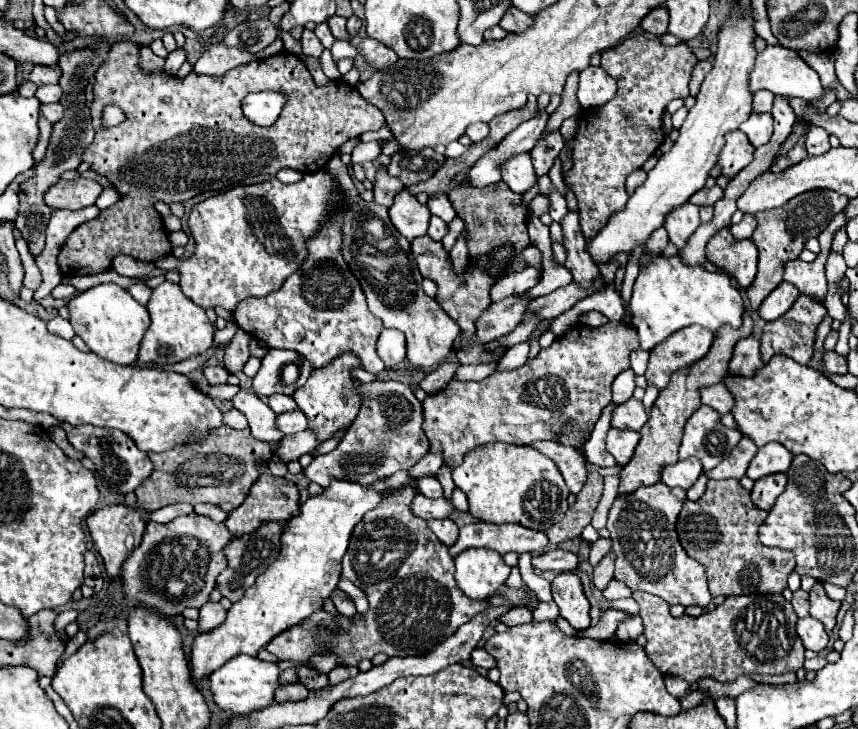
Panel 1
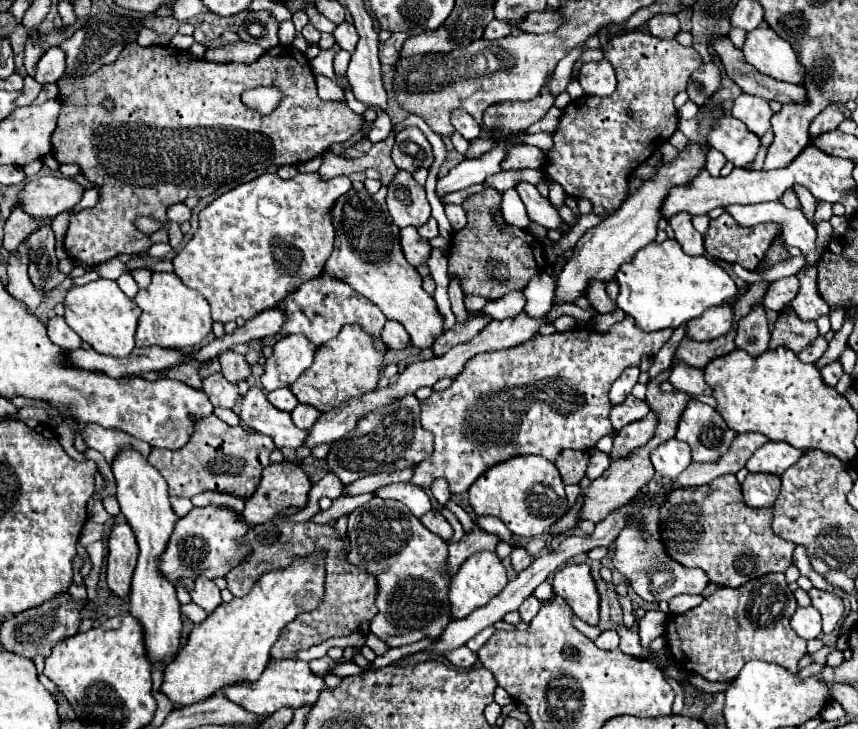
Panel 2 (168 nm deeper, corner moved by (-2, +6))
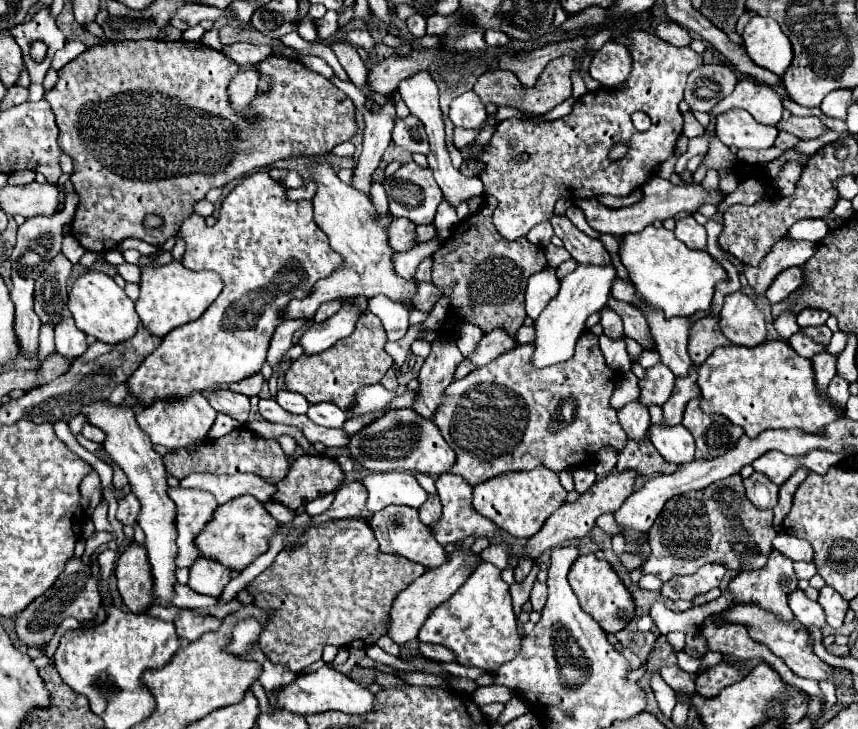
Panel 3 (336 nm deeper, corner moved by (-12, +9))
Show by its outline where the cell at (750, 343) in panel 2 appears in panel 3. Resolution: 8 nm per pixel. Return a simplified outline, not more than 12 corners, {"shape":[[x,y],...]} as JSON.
{"shape":[[782,238],[756,268],[754,294],[764,296],[782,270],[802,266],[812,242]]}

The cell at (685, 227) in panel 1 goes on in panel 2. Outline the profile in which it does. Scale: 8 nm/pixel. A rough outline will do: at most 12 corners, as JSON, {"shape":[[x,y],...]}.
{"shape":[[678,213],[668,219],[676,241],[688,255],[704,255],[704,237],[692,217]]}

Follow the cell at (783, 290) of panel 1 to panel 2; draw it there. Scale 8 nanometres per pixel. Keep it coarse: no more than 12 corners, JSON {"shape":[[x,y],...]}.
{"shape":[[798,277],[770,283],[764,307],[782,311],[798,293]]}

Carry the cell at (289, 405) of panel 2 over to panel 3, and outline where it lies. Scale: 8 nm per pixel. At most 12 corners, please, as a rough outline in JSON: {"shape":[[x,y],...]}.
{"shape":[[280,390],[276,402],[292,414],[306,414],[302,394]]}

